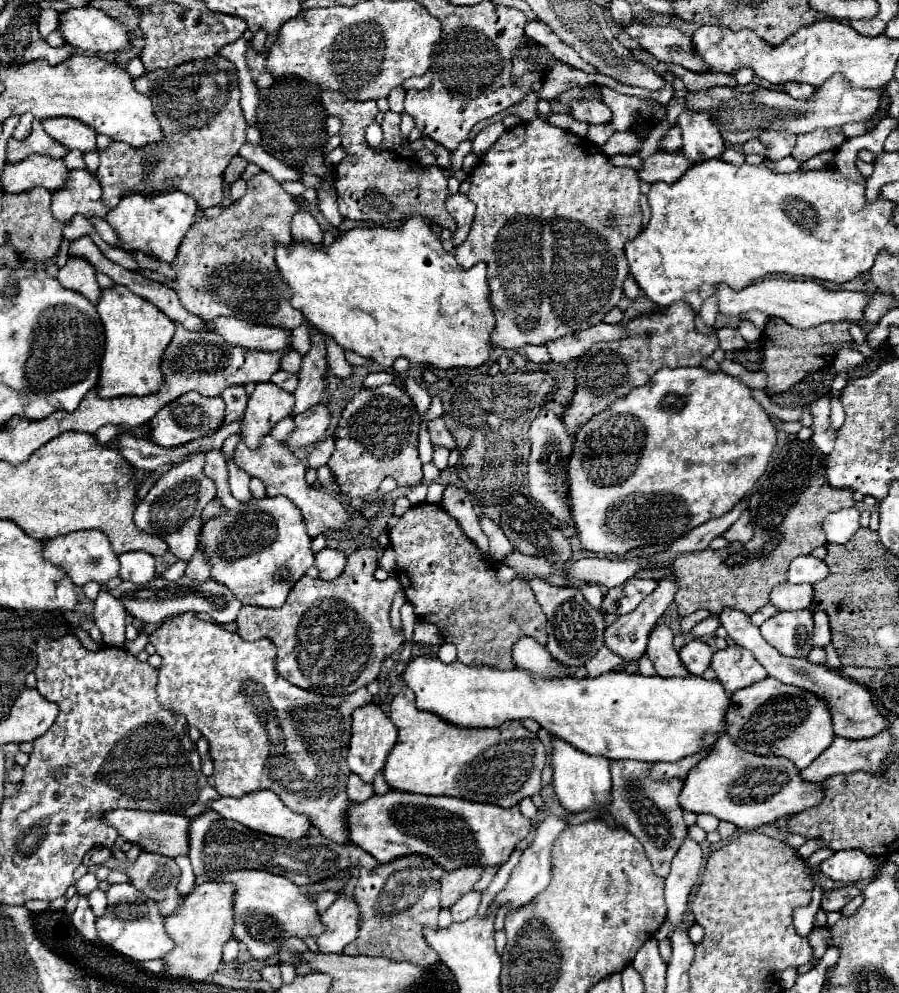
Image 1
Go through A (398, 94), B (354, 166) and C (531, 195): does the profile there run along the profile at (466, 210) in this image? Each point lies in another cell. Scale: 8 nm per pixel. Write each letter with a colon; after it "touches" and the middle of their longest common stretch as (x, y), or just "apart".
A: apart
B: touches (451, 215)
C: touches (472, 219)

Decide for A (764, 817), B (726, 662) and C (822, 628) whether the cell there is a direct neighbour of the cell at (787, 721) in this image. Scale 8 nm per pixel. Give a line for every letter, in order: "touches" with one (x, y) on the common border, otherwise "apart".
A: touches (761, 754)
B: touches (750, 685)
C: apart

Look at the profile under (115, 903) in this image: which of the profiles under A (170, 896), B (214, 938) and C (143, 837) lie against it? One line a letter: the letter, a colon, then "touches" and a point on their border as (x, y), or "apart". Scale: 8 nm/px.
A: touches (148, 897)
B: touches (169, 936)
C: apart

